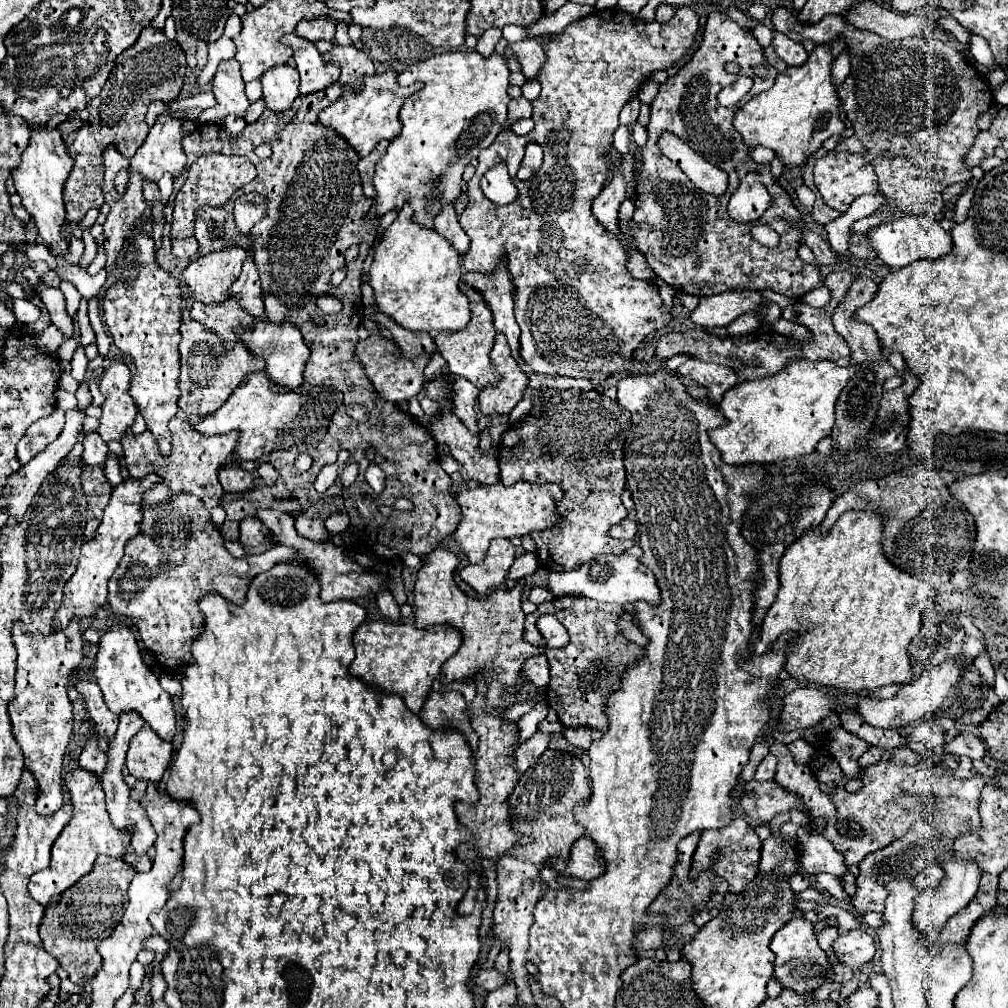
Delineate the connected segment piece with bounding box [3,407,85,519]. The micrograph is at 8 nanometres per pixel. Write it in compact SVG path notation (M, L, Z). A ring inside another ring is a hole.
M75 407L75 409L71 409L71 411L65 411L65 417L67 417L67 423L65 423L63 431L61 431L61 435L59 435L53 443L49 443L41 453L37 453L25 467L21 467L17 473L9 475L7 485L5 485L5 489L3 489L3 495L9 495L9 497L11 497L11 503L9 503L7 507L3 507L3 513L13 515L15 519L23 519L23 515L25 515L27 507L31 505L33 495L39 491L43 479L59 465L59 461L61 461L63 457L69 455L69 451L71 451L73 445L77 443L77 435L79 435L79 431L81 431L81 427L83 427L83 421L85 421L85 411L79 409L79 407Z

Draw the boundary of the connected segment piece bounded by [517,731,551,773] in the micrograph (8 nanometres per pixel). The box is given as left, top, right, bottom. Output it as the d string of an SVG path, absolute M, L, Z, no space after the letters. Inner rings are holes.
M535 731L527 741L523 741L517 747L517 769L521 773L525 773L533 763L537 763L537 759L549 745L549 739L551 739L551 733Z

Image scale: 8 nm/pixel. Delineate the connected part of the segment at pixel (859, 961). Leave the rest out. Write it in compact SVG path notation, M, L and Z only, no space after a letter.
M849 931L839 935L833 943L833 949L841 963L849 965L853 971L859 971L867 963L871 963L875 955L875 941L867 931Z

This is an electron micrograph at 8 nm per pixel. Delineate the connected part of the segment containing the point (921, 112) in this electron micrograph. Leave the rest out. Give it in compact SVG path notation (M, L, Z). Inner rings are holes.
M775 7L771 13L771 23L775 31L785 33L793 41L811 39L813 43L831 43L839 37L845 37L851 53L851 75L839 85L839 99L847 113L847 119L853 123L853 135L841 139L835 147L835 153L849 151L865 157L873 165L879 177L879 193L889 197L887 205L899 209L905 215L927 215L937 217L943 213L945 205L941 201L941 191L947 185L963 183L971 179L971 171L965 165L965 155L973 147L977 137L977 117L989 107L993 107L993 91L985 77L961 57L957 49L941 39L929 39L921 35L907 37L903 41L889 41L871 31L859 31L845 23L841 15L825 15L819 23L799 23L797 15L787 7Z

